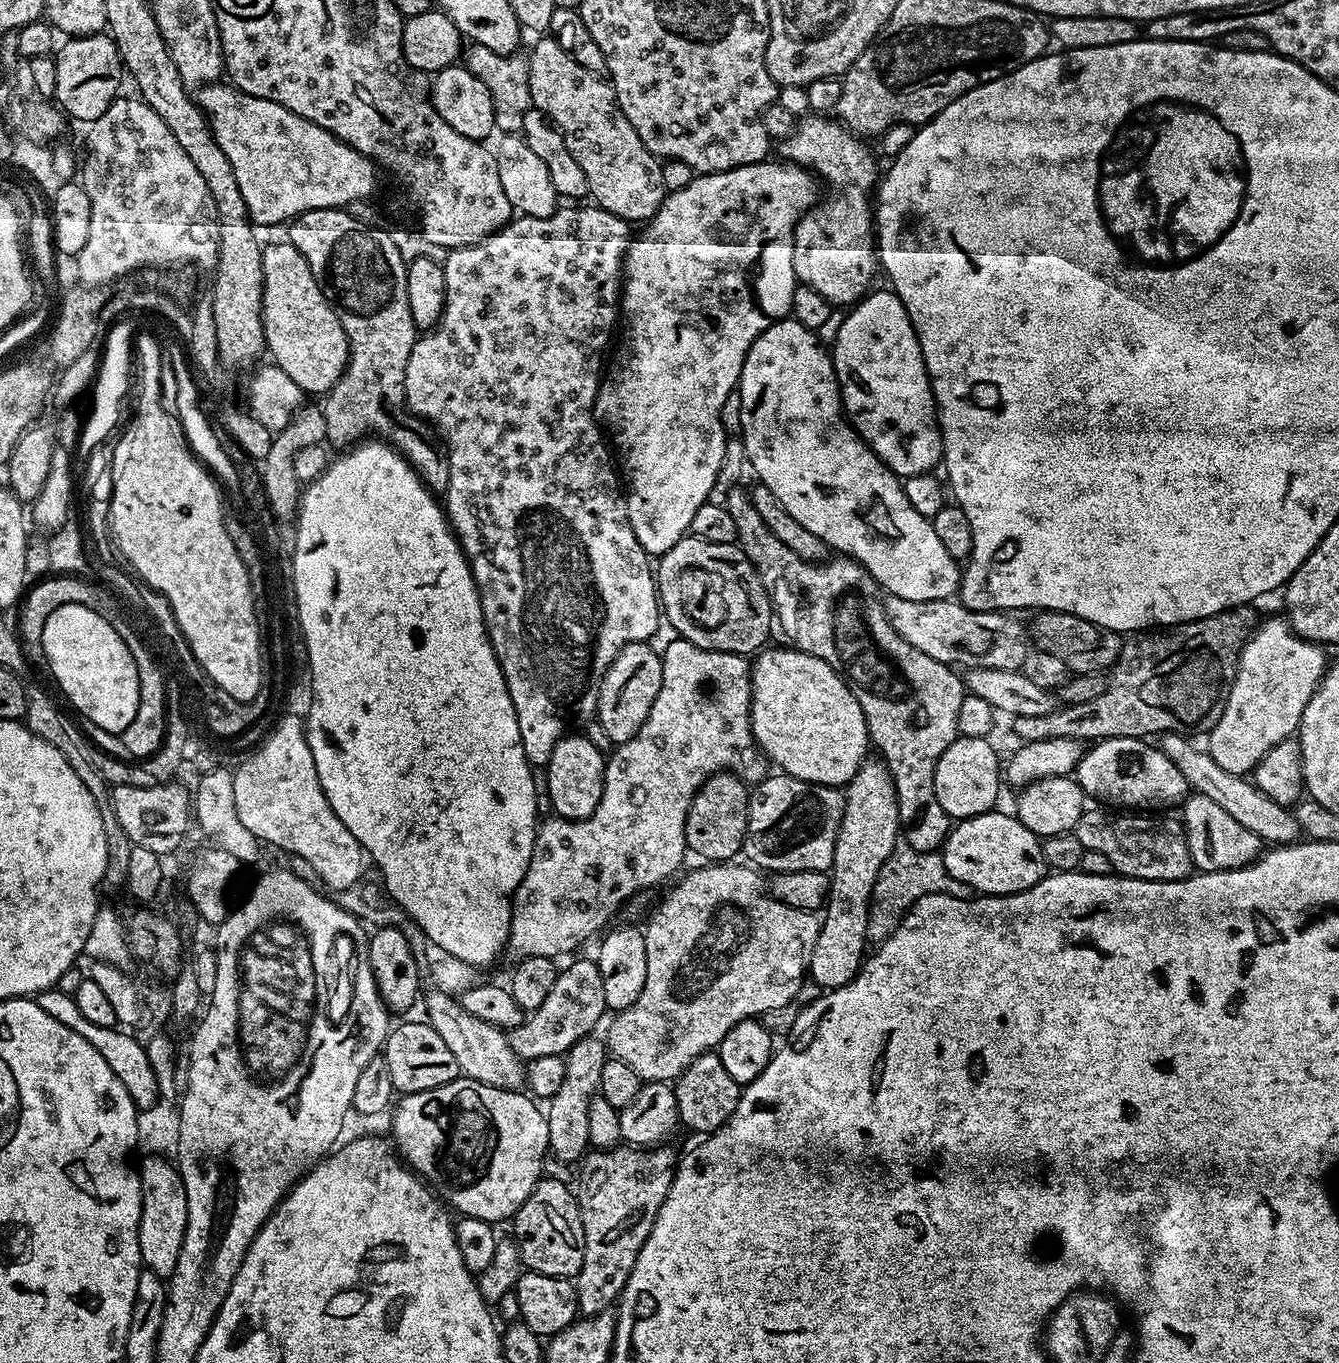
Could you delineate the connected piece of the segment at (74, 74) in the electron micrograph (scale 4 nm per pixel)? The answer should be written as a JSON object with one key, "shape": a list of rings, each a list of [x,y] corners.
{"shape":[[[107,34],[74,36],[64,40],[65,44],[55,53],[58,82],[56,83],[55,103],[69,117],[83,122],[96,120],[118,98],[122,65],[120,51],[112,37]]]}

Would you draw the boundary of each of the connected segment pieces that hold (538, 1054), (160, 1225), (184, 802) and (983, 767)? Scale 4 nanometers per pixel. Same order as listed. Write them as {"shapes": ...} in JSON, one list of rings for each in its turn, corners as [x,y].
{"shapes":[[[[595,959],[576,960],[559,969],[556,973],[554,987],[546,994],[546,1002],[538,1010],[534,1010],[524,1023],[516,1028],[507,1029],[510,1050],[529,1062],[550,1055],[563,1057],[574,1042],[584,1036],[591,1036],[597,1031],[596,1023],[606,1015],[606,994],[602,991],[602,974]]],[[[145,1155],[144,1161],[139,1161],[140,1185],[142,1186],[142,1218],[138,1226],[138,1250],[141,1265],[147,1271],[161,1278],[171,1278],[178,1266],[178,1256],[182,1254],[182,1242],[186,1234],[188,1207],[186,1206],[186,1186],[180,1177],[180,1169],[171,1159],[158,1155]]],[[[177,781],[157,782],[152,787],[115,785],[111,789],[114,812],[132,844],[143,846],[161,856],[167,856],[182,842],[192,822],[192,796]]],[[[957,735],[956,740],[946,746],[942,758],[938,758],[938,766],[934,770],[934,794],[938,794],[942,810],[946,810],[953,821],[969,820],[997,807],[996,799],[1002,785],[1002,760],[996,757],[992,742],[988,738]]]]}

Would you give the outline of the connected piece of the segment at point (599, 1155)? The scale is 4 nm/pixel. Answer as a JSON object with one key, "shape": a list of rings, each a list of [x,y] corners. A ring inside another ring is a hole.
{"shape":[[[617,1146],[607,1150],[592,1150],[587,1153],[579,1161],[578,1169],[580,1168],[580,1189],[575,1189],[574,1195],[576,1205],[580,1208],[580,1217],[582,1218],[582,1230],[584,1231],[584,1265],[582,1270],[574,1278],[576,1286],[576,1306],[581,1317],[598,1316],[601,1312],[609,1311],[619,1301],[620,1292],[626,1286],[626,1278],[632,1272],[634,1262],[640,1253],[640,1247],[646,1242],[646,1238],[650,1234],[650,1230],[654,1226],[654,1218],[658,1214],[658,1210],[662,1206],[662,1202],[666,1202],[666,1194],[672,1185],[672,1179],[676,1173],[678,1163],[677,1153],[667,1152],[667,1147],[649,1147],[645,1150],[643,1147],[637,1146]]]}

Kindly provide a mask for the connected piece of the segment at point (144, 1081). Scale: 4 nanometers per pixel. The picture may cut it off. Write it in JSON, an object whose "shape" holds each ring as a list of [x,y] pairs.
{"shape":[[[57,987],[47,988],[44,992],[38,993],[34,999],[38,1006],[42,1006],[42,1010],[46,1010],[46,1014],[50,1014],[50,1018],[58,1018],[58,1022],[62,1022],[62,1026],[70,1026],[74,1034],[82,1034],[82,1038],[86,1038],[86,1042],[90,1042],[90,1046],[94,1046],[94,1050],[98,1050],[102,1058],[106,1058],[106,1066],[110,1066],[118,1082],[126,1086],[126,1094],[130,1094],[137,1109],[156,1107],[160,1100],[158,1078],[155,1077],[154,1068],[147,1057],[145,1045],[141,1041],[136,1041],[131,1036],[131,1031],[121,1030],[119,1027],[94,1026],[94,1022],[89,1022],[82,1015],[82,1010],[78,1010],[76,997],[60,992]]]}

